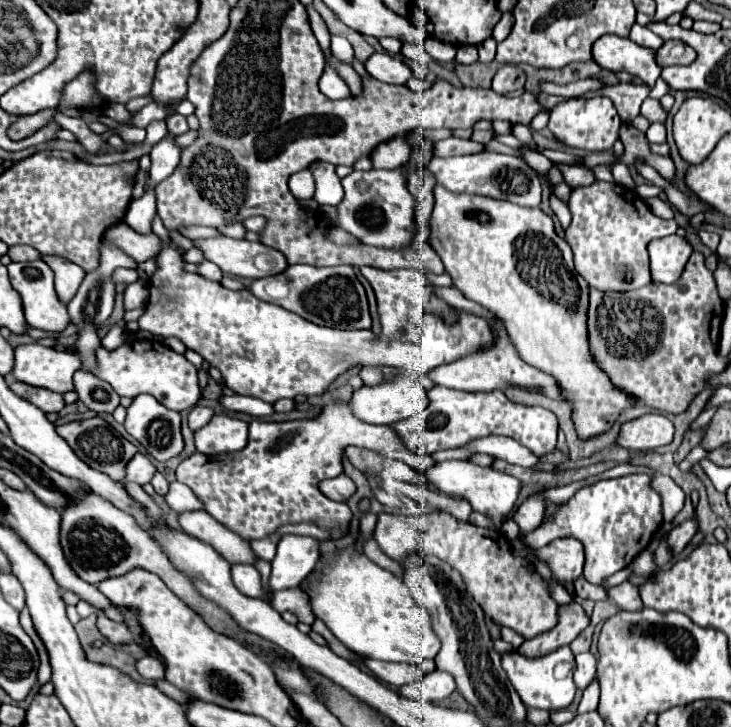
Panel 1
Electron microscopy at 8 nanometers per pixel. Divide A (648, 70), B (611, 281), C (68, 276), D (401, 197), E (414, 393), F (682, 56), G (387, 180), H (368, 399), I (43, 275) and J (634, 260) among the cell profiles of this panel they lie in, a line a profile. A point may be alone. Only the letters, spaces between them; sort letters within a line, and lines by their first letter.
A
B J
C
D G
E H
F
I

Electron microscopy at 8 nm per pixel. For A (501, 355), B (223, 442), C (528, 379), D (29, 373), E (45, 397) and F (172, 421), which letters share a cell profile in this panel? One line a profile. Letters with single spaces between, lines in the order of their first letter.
A C
B
D
E
F

